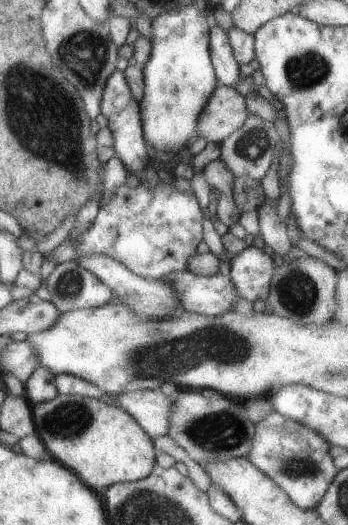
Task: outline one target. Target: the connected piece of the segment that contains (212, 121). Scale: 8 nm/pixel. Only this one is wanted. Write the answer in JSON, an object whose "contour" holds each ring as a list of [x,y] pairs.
{"contour":[[[219,85],[198,119],[198,136],[221,144],[250,117],[246,98],[234,88]]]}

